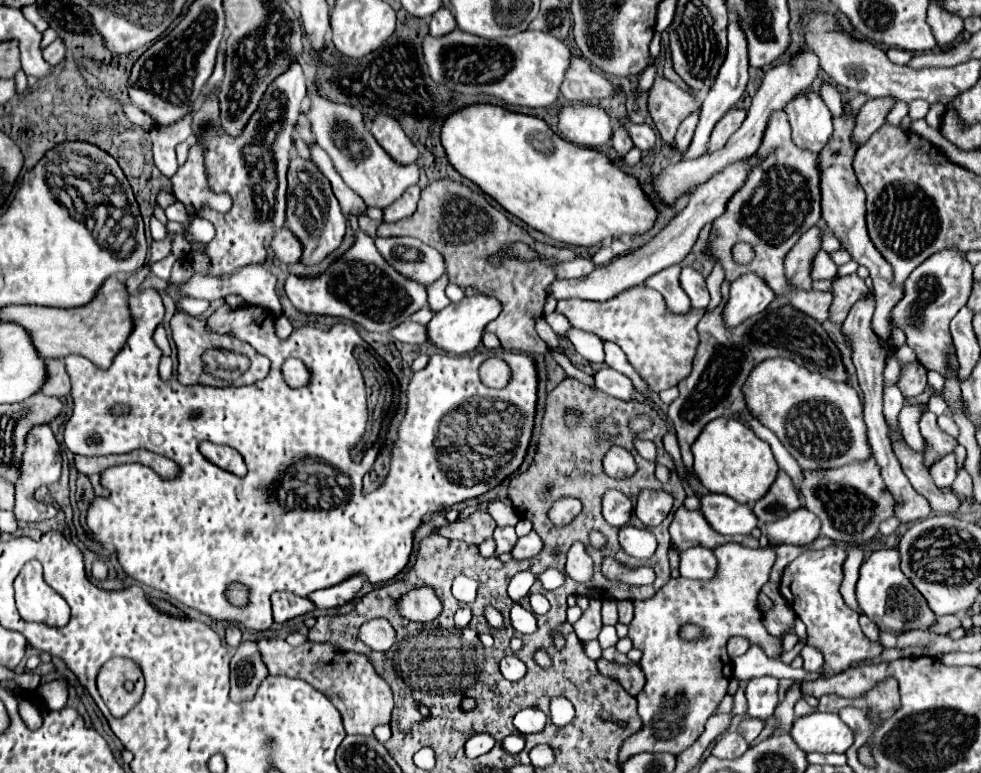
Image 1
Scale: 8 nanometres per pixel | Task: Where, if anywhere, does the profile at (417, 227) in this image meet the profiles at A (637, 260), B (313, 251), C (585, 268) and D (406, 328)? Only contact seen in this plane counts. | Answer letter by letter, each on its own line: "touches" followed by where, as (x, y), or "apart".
A: touches (548, 285)
B: apart
C: touches (561, 263)
D: apart

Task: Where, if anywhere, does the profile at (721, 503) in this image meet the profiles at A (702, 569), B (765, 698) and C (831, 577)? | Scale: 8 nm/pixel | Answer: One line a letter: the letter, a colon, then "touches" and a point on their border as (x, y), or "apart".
A: apart
B: apart
C: apart

